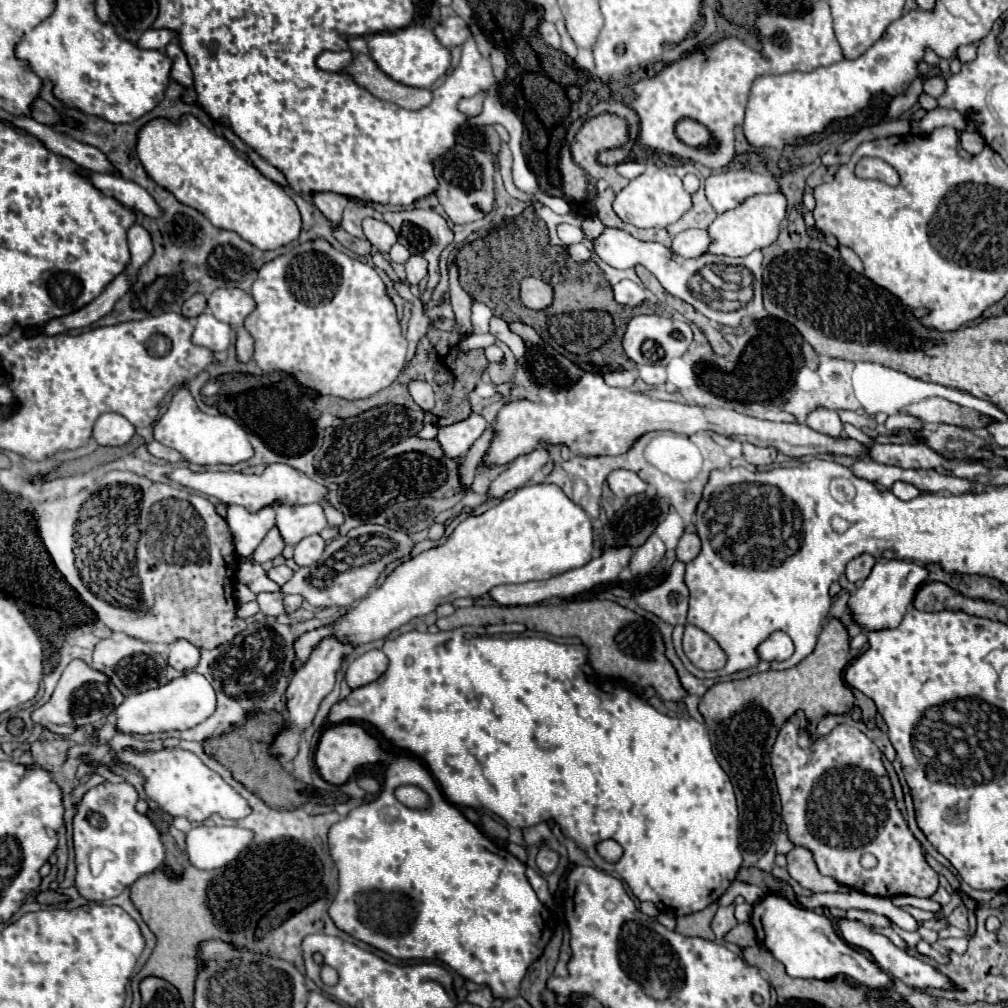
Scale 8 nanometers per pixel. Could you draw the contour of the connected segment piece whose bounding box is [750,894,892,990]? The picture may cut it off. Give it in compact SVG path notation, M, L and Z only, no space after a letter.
M768 894L758 904L754 904L750 918L758 942L772 952L776 960L780 960L790 976L796 978L834 978L838 974L846 974L856 982L868 988L892 988L892 982L880 968L870 962L862 950L844 944L844 940L834 932L832 922L826 916L816 914L804 906L798 906L784 896Z

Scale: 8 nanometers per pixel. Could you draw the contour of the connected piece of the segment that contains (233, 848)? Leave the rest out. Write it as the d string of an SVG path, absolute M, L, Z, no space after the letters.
M196 826L186 834L186 856L200 870L226 866L252 842L252 832L238 826Z

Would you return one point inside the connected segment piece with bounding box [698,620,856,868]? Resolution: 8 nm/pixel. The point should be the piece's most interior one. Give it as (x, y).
(744, 717)

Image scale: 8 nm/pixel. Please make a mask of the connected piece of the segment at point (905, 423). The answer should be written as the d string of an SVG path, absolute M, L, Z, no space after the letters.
M894 414L884 424L884 428L888 432L898 430L898 428L912 428L912 426L914 426L914 430L920 430L922 428L922 422L918 418L914 418L914 416L910 416L910 414Z

